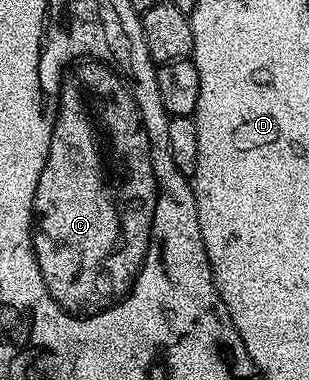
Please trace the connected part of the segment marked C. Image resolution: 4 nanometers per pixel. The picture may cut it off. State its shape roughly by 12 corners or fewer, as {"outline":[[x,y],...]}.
{"outline":[[60,87],[32,250],[59,313],[132,301],[160,233],[144,101]]}

